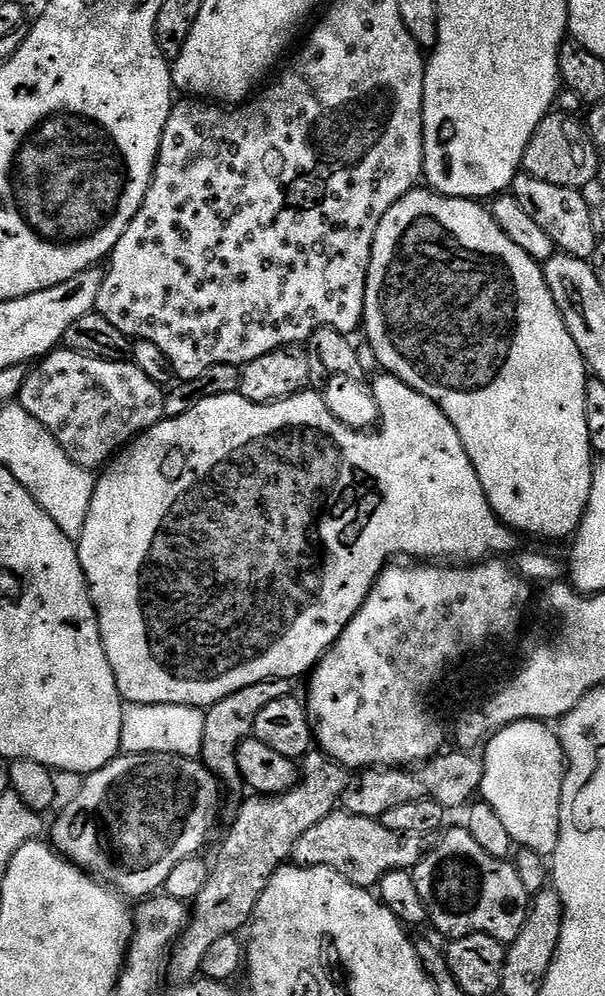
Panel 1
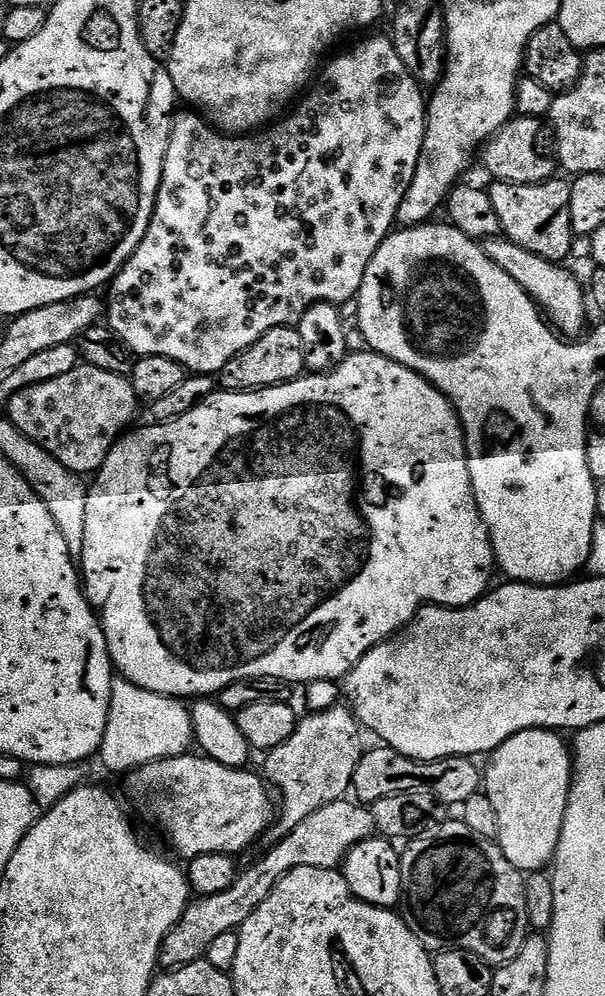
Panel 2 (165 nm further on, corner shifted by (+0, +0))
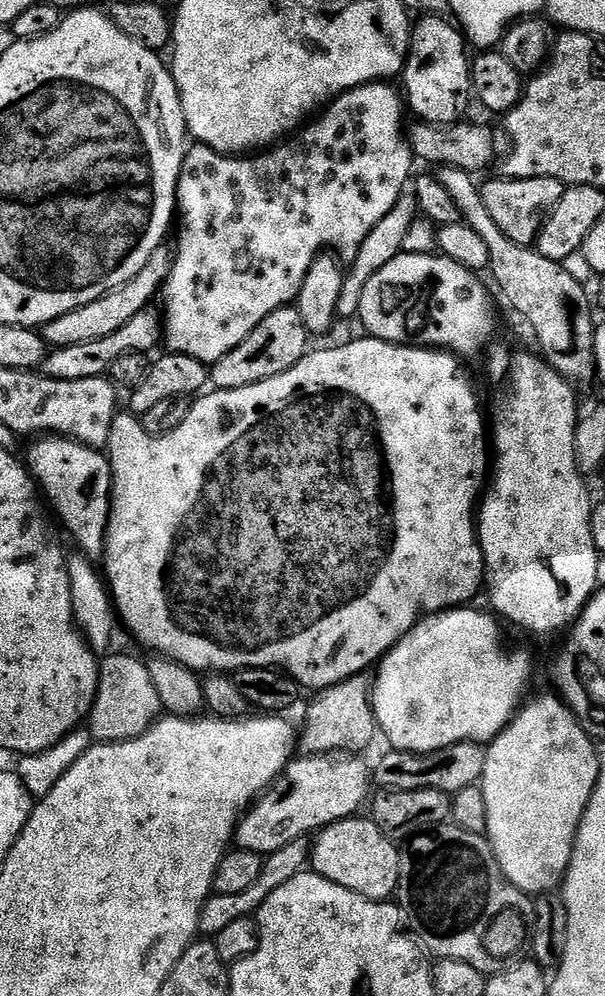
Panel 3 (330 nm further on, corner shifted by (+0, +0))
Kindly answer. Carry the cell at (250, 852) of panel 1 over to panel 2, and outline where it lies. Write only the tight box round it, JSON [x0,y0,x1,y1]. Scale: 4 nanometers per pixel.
[263,707,366,841]

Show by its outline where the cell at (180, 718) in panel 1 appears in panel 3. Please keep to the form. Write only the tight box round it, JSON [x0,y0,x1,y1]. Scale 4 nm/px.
[86,655,162,744]

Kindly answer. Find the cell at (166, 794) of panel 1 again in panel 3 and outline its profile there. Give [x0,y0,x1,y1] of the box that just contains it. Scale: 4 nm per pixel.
[234,754,370,854]

